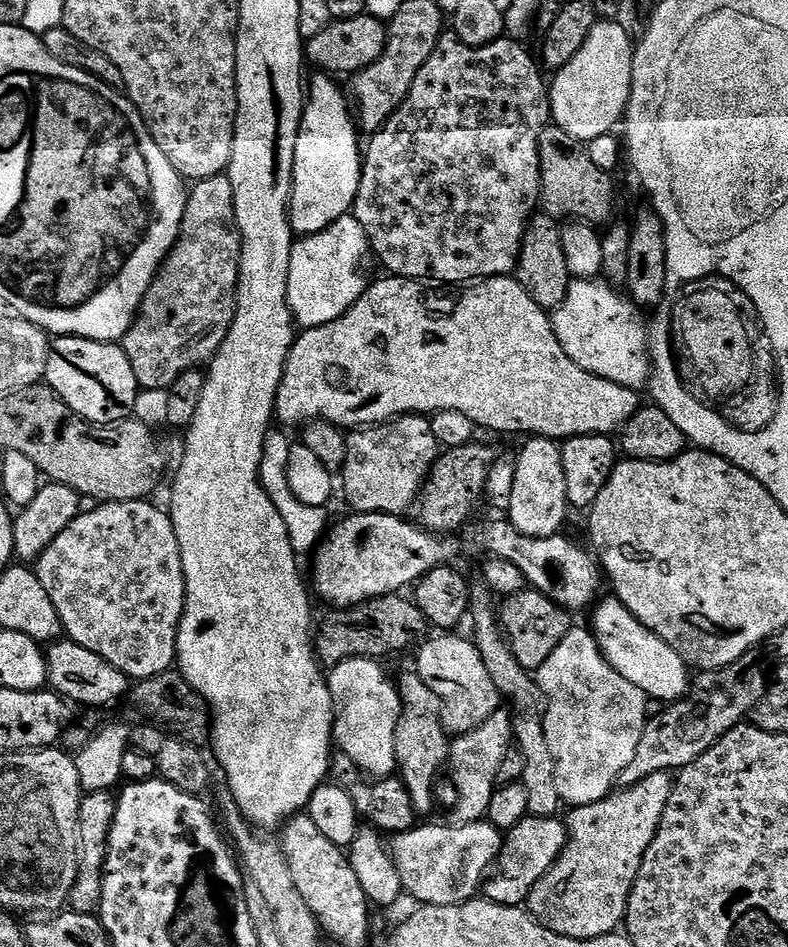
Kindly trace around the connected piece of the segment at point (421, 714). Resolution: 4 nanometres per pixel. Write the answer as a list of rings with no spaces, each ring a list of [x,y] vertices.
[[[408,670],[398,676],[400,690],[400,721],[396,731],[396,767],[398,776],[404,781],[406,790],[413,800],[417,814],[424,814],[432,808],[436,800],[436,779],[440,771],[445,771],[452,755],[450,733],[444,723],[444,704],[440,696],[422,682],[414,670]]]

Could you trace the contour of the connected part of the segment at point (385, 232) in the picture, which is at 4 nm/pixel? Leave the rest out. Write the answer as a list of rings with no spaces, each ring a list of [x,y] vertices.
[[[454,34],[441,35],[434,46],[434,54],[430,54],[422,70],[418,70],[418,78],[414,78],[414,86],[410,86],[402,106],[394,110],[392,117],[377,132],[371,133],[369,140],[372,141],[369,144],[367,141],[362,152],[354,215],[368,235],[369,249],[384,263],[385,273],[421,282],[441,280],[444,286],[464,286],[490,276],[512,276],[515,273],[524,231],[528,228],[528,221],[537,215],[540,204],[540,135],[544,128],[549,127],[552,115],[550,88],[545,73],[537,57],[533,53],[531,56],[520,44],[523,43],[516,38],[501,38],[493,44],[475,48],[466,46]]]

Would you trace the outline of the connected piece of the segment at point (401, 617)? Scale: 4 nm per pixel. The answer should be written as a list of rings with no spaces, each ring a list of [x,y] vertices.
[[[396,593],[368,600],[357,605],[356,609],[329,609],[322,620],[320,632],[318,628],[316,648],[321,663],[333,668],[354,657],[383,659],[394,651],[406,649],[409,644],[419,643],[429,630],[429,622],[415,601]]]

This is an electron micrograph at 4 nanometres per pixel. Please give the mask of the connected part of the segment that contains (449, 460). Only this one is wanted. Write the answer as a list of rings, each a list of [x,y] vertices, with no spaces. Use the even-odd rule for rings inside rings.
[[[479,442],[447,449],[436,460],[432,473],[420,489],[420,527],[437,534],[459,533],[473,519],[472,511],[482,504],[486,478],[490,474],[490,466],[494,466],[497,455],[497,449],[494,450],[490,445]]]

